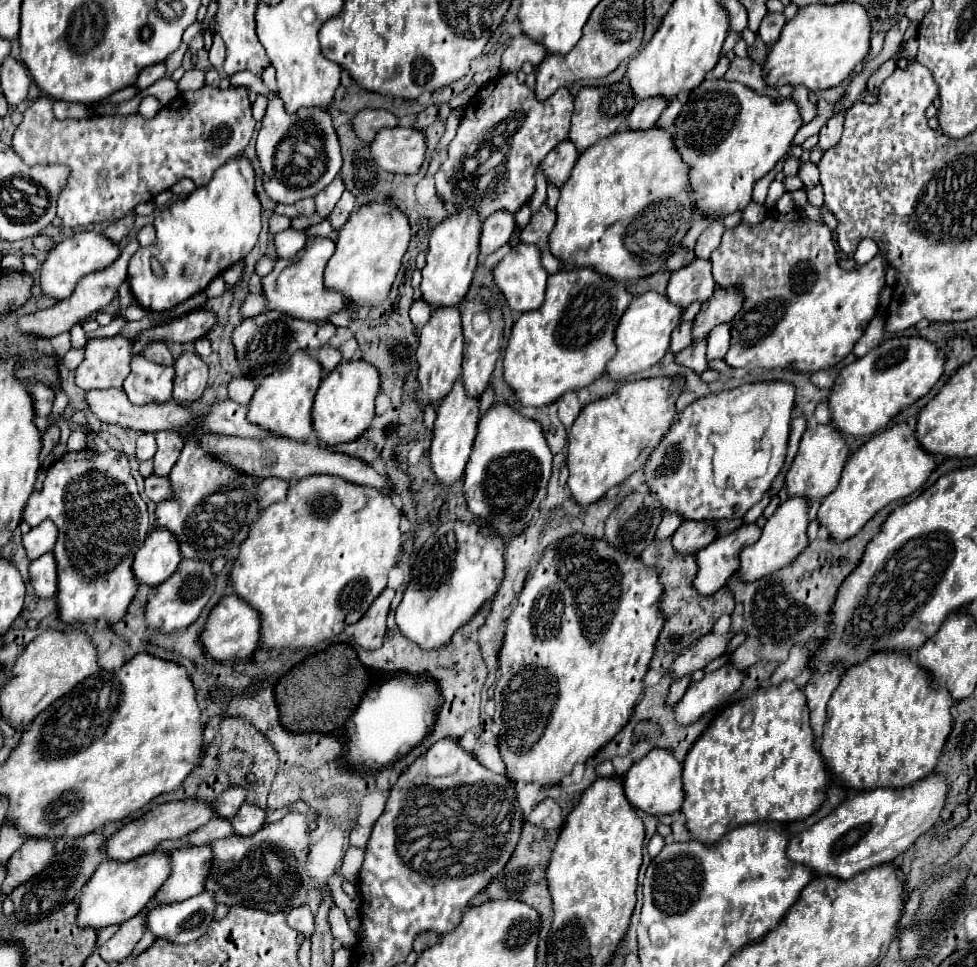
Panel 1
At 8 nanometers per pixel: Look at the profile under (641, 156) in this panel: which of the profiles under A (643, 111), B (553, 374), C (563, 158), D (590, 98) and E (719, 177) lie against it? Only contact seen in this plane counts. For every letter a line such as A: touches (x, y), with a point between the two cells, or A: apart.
A: touches (639, 129)
B: touches (595, 270)
C: touches (571, 171)
D: touches (602, 139)
E: touches (689, 170)

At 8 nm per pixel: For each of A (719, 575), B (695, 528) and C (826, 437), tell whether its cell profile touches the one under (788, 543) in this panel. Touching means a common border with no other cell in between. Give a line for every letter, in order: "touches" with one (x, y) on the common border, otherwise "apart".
A: touches (748, 546)
B: apart
C: touches (801, 496)

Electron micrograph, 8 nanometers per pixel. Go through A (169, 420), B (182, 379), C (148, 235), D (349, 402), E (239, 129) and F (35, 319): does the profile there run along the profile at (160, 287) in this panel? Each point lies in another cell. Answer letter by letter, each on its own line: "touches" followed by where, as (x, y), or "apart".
A: apart
B: apart
C: touches (155, 237)
D: apart
E: touches (218, 168)
F: touches (129, 261)

